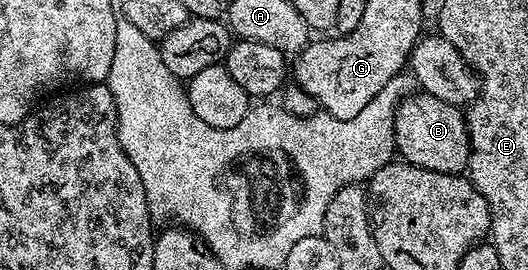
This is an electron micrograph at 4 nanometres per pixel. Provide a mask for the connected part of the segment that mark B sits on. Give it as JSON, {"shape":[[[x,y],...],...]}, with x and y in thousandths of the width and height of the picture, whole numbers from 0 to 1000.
{"shape":[[[799,337],[763,363],[748,407],[748,544],[773,611],[875,644],[892,607],[892,519],[879,407]]]}

